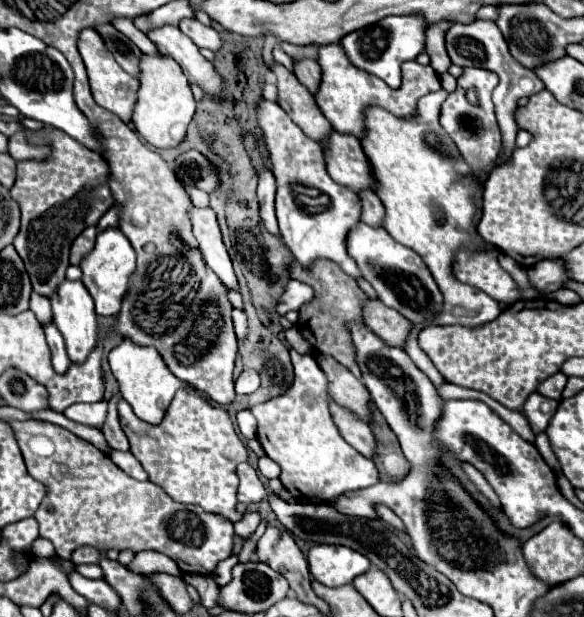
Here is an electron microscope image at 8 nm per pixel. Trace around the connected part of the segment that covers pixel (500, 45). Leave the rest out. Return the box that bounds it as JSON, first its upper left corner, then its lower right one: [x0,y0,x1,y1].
[446,21,544,161]

